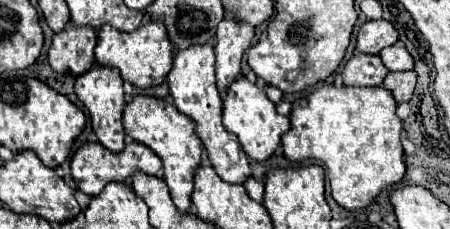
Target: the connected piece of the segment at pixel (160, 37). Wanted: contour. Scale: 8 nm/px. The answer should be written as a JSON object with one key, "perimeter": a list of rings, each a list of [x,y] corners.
{"perimeter":[[[146,22],[138,30],[134,30],[134,34],[118,34],[118,30],[110,30],[110,26],[102,26],[102,30],[98,32],[96,62],[100,66],[118,68],[122,80],[128,80],[136,88],[162,84],[172,70],[172,58],[174,52],[162,22]]]}

